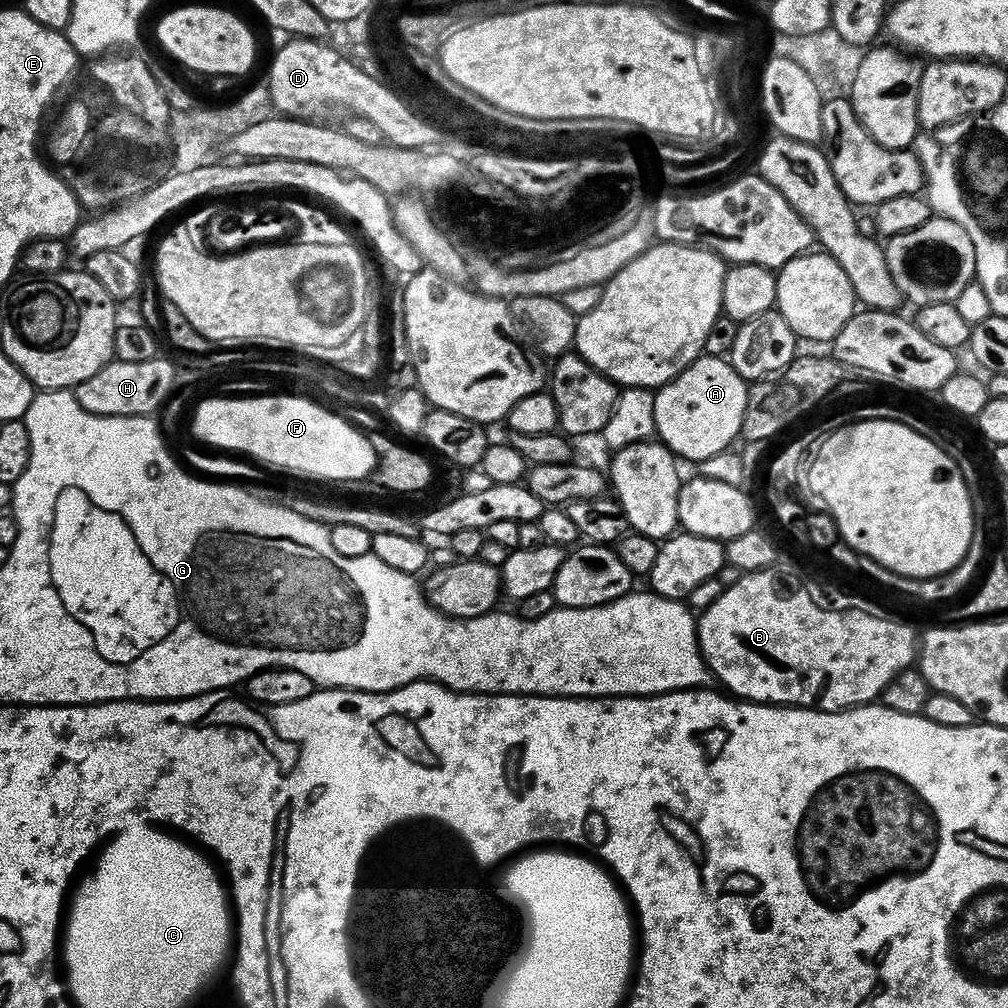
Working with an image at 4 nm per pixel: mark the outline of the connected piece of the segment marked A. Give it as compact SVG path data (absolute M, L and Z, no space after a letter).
M701 354L694 363L686 366L669 384L661 384L654 398L655 435L677 457L699 462L725 451L732 439L740 436L744 412L750 407L749 385L734 370L725 357Z

